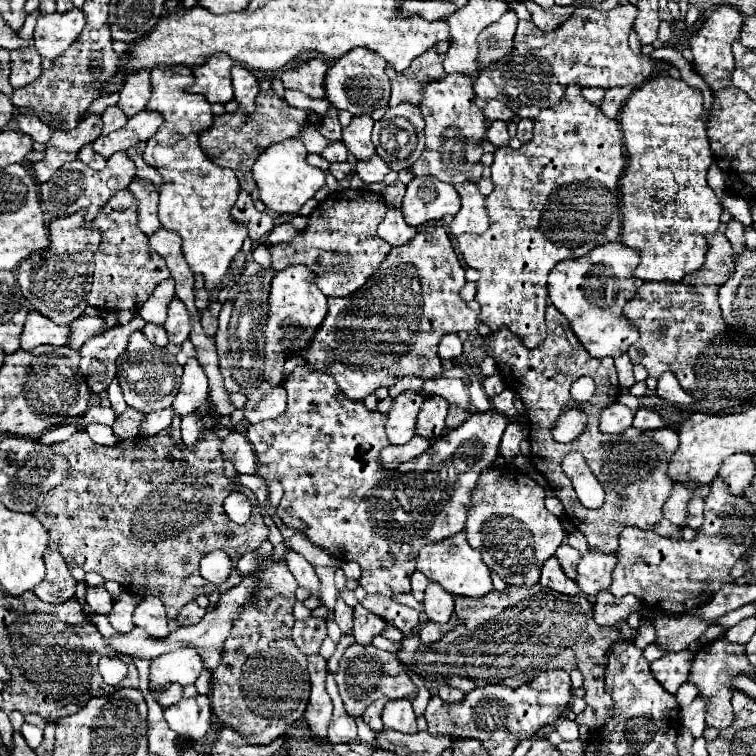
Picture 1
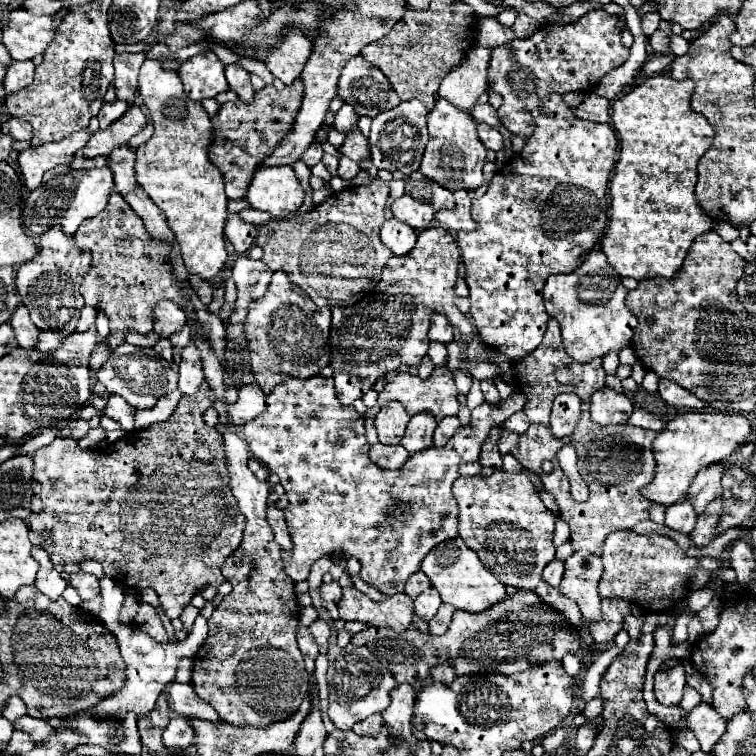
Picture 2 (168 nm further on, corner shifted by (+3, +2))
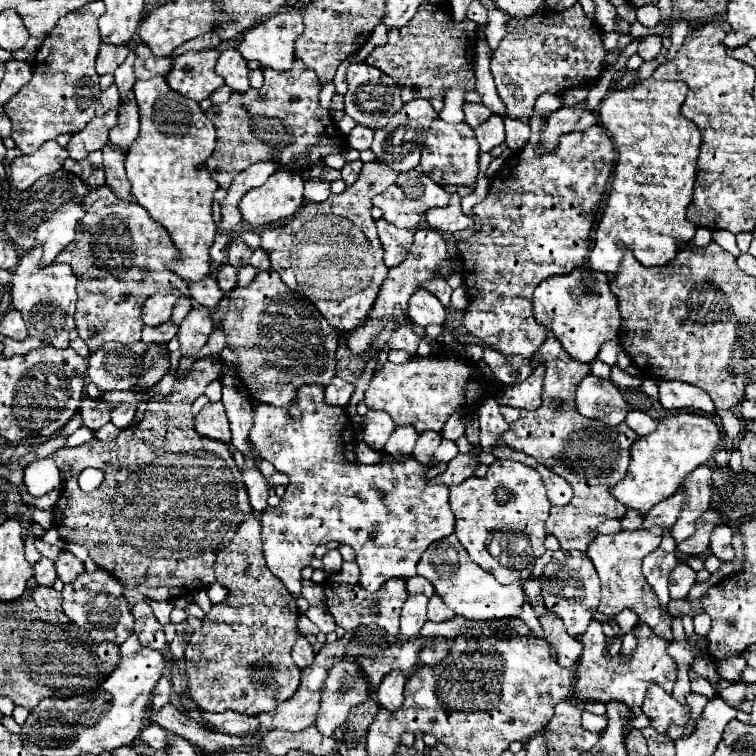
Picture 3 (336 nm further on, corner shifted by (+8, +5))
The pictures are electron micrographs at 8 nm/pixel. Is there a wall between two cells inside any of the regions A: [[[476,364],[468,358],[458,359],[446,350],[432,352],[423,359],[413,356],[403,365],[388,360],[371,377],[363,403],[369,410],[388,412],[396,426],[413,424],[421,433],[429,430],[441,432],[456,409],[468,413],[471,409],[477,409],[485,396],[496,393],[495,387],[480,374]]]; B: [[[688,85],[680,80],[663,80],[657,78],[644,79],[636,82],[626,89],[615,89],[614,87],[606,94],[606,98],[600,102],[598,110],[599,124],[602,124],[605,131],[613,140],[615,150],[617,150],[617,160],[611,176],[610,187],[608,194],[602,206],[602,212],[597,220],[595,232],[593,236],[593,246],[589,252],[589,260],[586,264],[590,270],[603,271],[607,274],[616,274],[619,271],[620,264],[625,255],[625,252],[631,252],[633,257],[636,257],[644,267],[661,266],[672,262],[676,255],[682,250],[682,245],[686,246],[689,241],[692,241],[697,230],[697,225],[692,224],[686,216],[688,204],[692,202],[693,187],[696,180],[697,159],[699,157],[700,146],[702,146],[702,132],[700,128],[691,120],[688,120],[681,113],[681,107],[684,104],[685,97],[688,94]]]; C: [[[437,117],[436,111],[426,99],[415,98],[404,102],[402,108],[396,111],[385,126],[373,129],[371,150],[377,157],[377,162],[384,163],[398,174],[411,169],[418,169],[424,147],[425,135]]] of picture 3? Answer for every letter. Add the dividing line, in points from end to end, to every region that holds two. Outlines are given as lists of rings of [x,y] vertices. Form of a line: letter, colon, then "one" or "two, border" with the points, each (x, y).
A: one
B: one
C: one

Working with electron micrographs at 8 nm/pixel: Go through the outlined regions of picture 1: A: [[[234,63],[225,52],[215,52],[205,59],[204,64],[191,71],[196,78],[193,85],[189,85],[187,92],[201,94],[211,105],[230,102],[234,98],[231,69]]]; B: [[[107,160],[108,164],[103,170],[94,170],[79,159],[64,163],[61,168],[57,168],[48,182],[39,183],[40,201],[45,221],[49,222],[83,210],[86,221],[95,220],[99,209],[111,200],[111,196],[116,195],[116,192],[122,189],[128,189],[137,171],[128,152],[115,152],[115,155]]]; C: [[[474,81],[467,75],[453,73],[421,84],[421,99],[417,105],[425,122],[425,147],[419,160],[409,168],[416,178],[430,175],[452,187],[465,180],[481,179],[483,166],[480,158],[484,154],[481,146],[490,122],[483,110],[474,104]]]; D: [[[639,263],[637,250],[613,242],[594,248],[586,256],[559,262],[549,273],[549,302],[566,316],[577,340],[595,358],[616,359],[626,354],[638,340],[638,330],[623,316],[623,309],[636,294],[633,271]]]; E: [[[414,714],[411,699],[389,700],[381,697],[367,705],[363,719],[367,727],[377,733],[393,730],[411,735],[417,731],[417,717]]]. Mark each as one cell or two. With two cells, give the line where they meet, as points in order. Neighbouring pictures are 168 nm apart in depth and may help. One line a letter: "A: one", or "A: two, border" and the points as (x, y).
A: one
B: one
C: one
D: one
E: two, border (387, 699), (380, 714), (383, 729)

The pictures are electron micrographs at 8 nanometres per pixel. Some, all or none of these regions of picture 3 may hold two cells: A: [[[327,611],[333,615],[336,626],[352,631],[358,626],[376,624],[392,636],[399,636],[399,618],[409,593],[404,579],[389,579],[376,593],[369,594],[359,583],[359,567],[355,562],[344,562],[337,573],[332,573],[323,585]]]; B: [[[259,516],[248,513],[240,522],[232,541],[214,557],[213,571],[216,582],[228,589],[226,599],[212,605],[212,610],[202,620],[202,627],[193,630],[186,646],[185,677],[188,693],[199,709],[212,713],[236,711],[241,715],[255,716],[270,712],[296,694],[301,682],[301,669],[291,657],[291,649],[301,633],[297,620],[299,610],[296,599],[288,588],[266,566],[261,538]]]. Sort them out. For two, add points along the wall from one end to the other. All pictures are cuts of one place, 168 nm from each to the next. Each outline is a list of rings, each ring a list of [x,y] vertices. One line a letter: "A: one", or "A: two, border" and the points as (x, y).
A: one
B: one

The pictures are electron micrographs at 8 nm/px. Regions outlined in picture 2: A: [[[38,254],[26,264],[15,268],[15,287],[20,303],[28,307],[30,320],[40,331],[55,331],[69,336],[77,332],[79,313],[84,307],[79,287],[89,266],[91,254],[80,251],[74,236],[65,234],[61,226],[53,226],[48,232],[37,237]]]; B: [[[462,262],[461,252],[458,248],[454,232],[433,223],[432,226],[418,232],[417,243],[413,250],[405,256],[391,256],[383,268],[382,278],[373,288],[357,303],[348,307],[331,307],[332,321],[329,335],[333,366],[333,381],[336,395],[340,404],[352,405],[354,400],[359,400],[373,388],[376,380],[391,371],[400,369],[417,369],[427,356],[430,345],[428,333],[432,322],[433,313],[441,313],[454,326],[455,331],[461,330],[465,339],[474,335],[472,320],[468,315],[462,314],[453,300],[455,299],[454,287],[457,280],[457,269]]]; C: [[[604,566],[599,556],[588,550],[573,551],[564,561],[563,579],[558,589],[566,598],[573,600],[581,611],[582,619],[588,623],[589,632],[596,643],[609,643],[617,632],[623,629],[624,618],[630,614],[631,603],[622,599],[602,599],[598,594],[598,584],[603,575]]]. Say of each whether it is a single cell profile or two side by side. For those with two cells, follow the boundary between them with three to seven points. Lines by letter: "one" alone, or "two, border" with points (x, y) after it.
A: one
B: one
C: two, border (602, 599), (600, 601), (600, 617), (596, 621), (588, 623)

